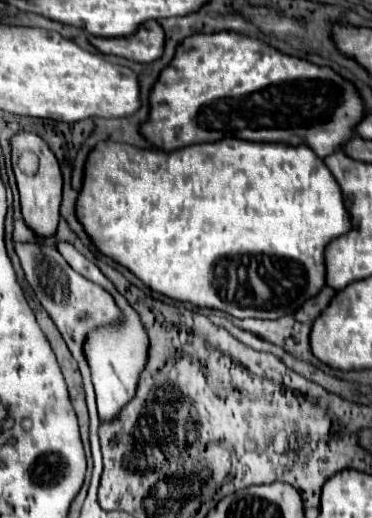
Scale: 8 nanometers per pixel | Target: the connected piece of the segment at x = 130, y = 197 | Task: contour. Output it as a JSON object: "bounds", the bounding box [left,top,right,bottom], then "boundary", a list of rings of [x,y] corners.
{"bounds":[76,138,354,320],"boundary":[[[224,138],[208,144],[192,144],[186,148],[178,148],[174,152],[146,150],[146,148],[142,150],[136,146],[118,144],[118,142],[98,142],[98,146],[90,152],[86,162],[84,188],[80,192],[76,212],[78,212],[78,220],[84,224],[86,232],[92,236],[100,252],[110,256],[114,262],[126,266],[130,272],[134,272],[150,290],[180,302],[216,308],[226,314],[232,314],[234,318],[274,320],[286,314],[294,314],[306,300],[314,298],[326,286],[326,260],[324,260],[326,246],[334,238],[344,236],[354,228],[340,184],[330,174],[324,160],[318,158],[308,146],[304,144],[290,146],[282,142],[246,142],[238,138]]]}

